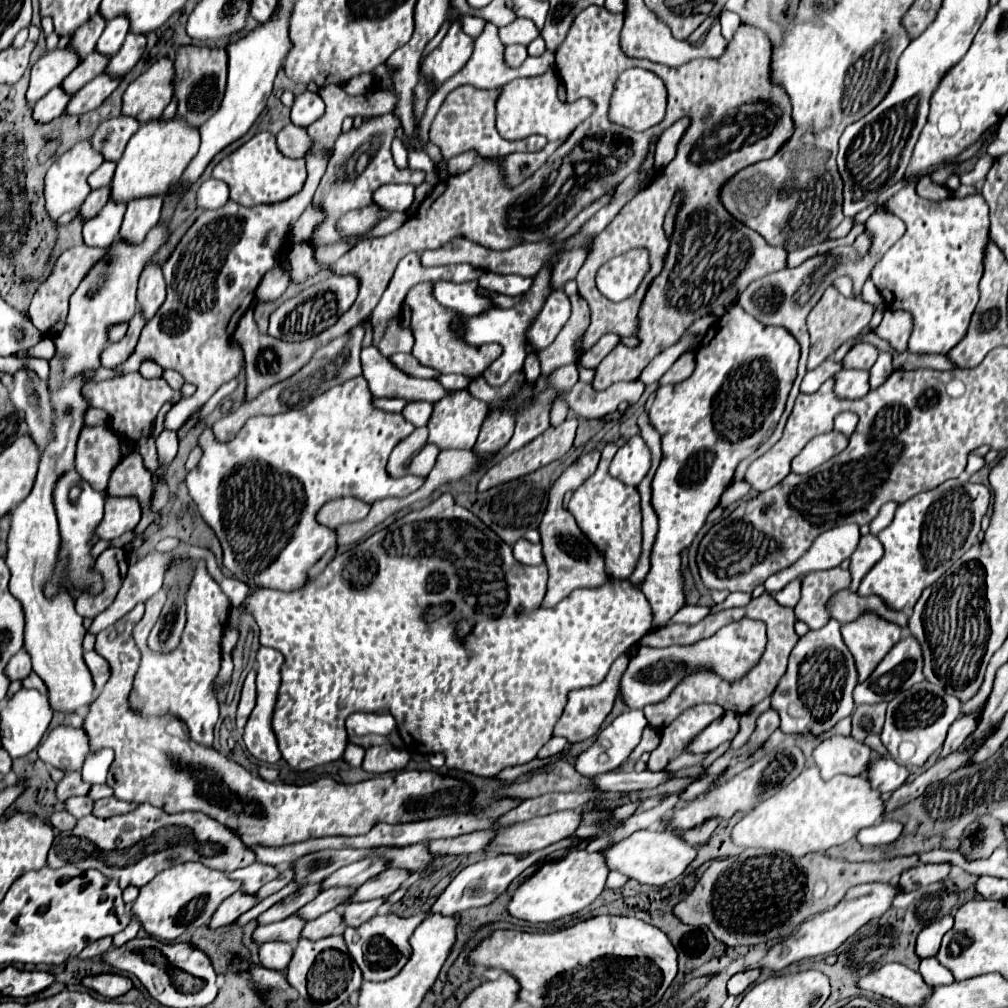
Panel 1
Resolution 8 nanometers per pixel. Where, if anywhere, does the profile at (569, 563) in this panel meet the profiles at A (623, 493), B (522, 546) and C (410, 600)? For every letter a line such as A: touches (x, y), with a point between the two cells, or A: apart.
A: touches (590, 541)
B: touches (542, 553)
C: touches (565, 596)

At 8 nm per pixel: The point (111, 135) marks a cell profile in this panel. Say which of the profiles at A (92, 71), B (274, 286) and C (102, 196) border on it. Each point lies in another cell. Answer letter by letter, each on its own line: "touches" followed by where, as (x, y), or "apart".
A: apart
B: apart
C: apart

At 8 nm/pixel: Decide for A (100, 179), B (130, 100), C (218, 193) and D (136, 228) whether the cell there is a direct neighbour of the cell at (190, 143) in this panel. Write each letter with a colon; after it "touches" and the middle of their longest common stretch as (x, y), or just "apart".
A: touches (113, 174)
B: touches (150, 120)
C: apart
D: touches (145, 197)

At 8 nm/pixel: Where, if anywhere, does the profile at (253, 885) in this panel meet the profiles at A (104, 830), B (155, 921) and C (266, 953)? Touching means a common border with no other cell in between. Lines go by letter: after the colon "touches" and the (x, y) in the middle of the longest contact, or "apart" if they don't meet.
A: touches (242, 867)
B: touches (235, 879)
C: apart

